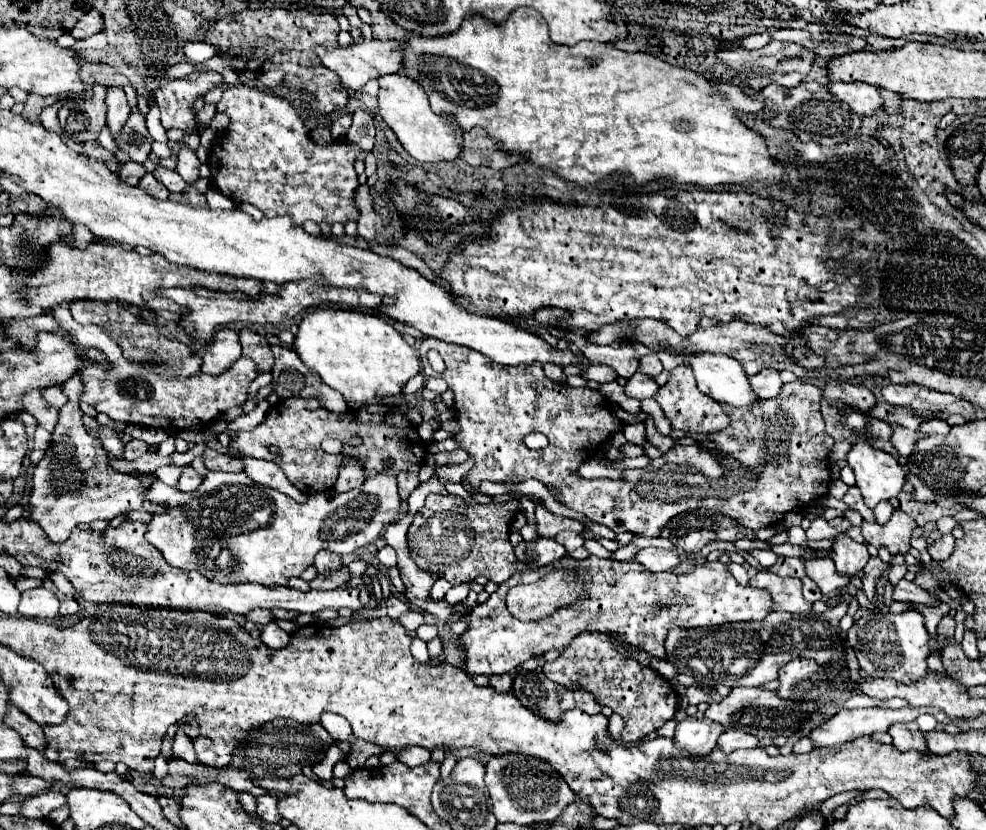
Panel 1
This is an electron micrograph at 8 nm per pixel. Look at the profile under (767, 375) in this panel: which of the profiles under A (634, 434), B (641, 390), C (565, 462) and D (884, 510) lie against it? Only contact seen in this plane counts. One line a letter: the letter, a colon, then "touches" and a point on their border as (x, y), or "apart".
A: apart
B: apart
C: touches (773, 397)
D: apart

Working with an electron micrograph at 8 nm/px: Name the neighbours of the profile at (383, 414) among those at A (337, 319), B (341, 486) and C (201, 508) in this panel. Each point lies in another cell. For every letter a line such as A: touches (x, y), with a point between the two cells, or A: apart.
A: touches (360, 405)
B: touches (338, 472)
C: touches (388, 474)

